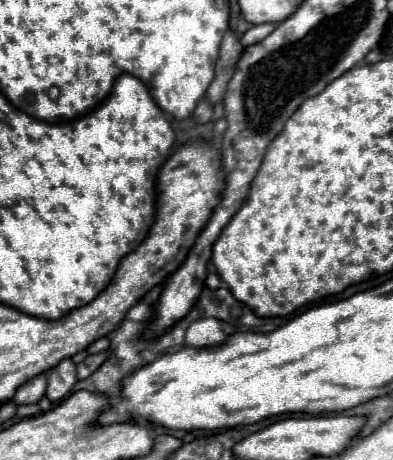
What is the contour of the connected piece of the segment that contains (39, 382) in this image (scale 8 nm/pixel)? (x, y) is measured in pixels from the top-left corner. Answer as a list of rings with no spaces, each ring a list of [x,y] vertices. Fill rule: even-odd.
[[[39,374],[37,378],[31,378],[17,390],[13,402],[15,404],[37,404],[45,396],[45,388],[47,388],[47,378],[45,374]]]

